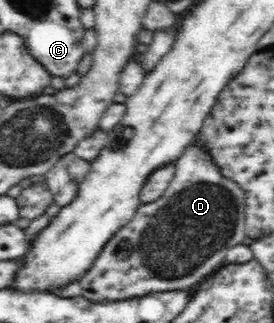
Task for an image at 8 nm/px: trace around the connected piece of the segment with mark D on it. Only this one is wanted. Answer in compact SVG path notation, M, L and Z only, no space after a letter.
M194 141L182 152L174 166L174 177L164 195L156 201L140 204L134 217L102 248L93 267L80 276L80 295L88 301L122 301L144 297L150 292L193 289L205 277L226 264L226 251L241 244L247 237L244 215L246 194L236 182L222 176L210 153Z

